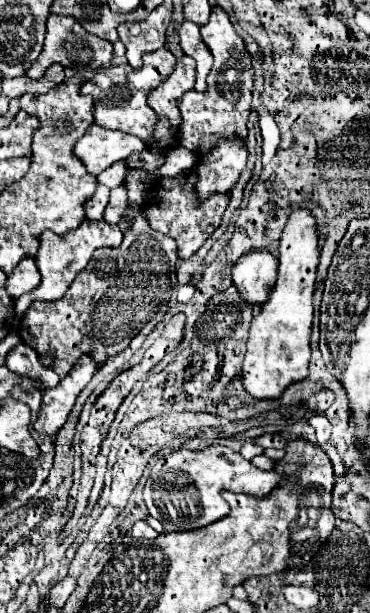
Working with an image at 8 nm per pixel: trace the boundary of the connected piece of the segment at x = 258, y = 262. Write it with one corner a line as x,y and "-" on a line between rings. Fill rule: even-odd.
266,248
248,250
236,260
232,280
246,304
254,306
268,298
268,290
276,282
276,268
276,256

